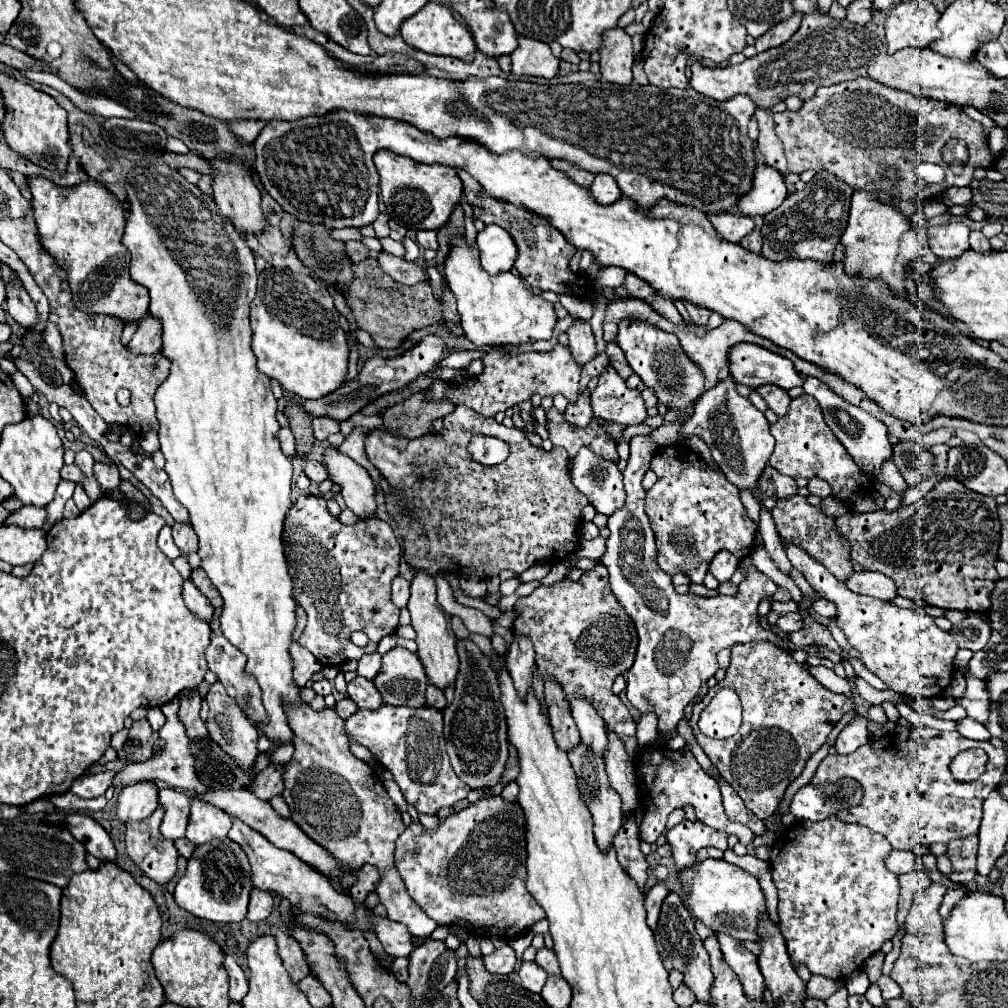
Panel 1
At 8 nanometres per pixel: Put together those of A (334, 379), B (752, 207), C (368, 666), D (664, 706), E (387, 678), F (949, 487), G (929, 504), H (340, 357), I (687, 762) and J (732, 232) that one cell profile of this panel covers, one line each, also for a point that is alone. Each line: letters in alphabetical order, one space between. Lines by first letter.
A H
B
C
D
E
F G
I
J

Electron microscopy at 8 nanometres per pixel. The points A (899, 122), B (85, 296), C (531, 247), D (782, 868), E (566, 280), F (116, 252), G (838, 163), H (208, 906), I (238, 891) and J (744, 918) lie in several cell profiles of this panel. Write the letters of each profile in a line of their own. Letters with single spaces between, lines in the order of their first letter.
A G
B F
C E
D
H I
J

